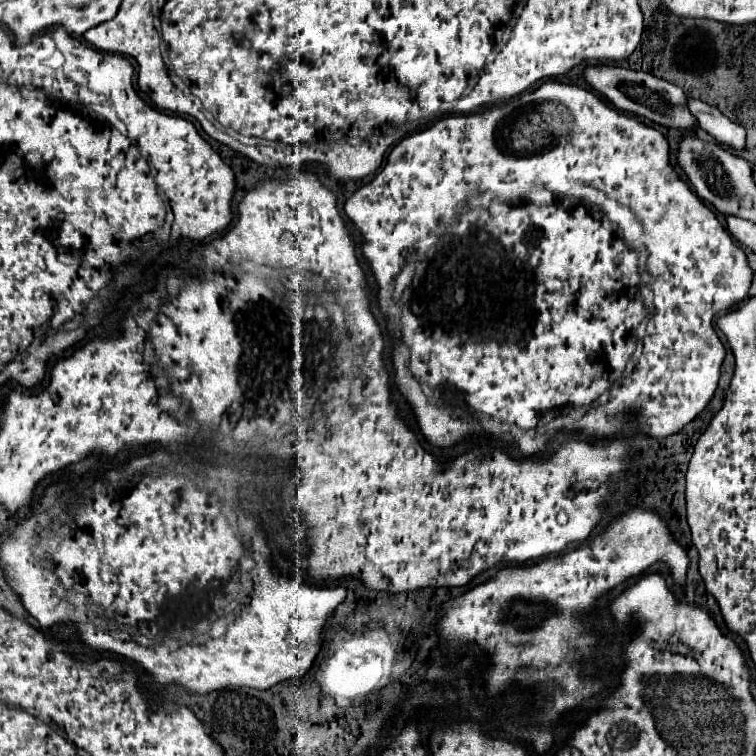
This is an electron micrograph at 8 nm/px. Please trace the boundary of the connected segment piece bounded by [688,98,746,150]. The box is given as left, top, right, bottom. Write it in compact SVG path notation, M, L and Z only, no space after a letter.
M688 98L688 110L698 120L698 126L708 134L712 134L716 142L728 144L736 150L744 150L744 138L746 138L744 128L738 122L726 118L716 106L710 106L696 98Z

